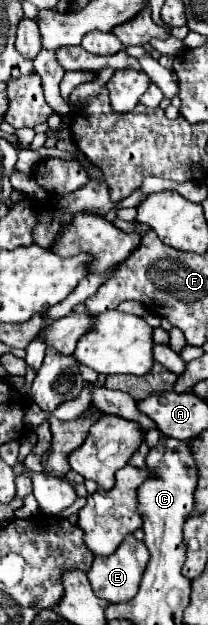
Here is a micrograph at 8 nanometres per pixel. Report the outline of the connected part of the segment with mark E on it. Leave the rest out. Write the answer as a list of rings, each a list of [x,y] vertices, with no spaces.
[[[128,536],[114,554],[106,556],[106,558],[96,558],[90,572],[88,572],[88,580],[92,584],[92,590],[98,598],[104,598],[108,602],[124,602],[124,600],[132,600],[132,596],[138,592],[140,580],[142,580],[142,572],[148,564],[150,552],[146,548],[146,544],[142,540],[136,540],[134,536]]]

